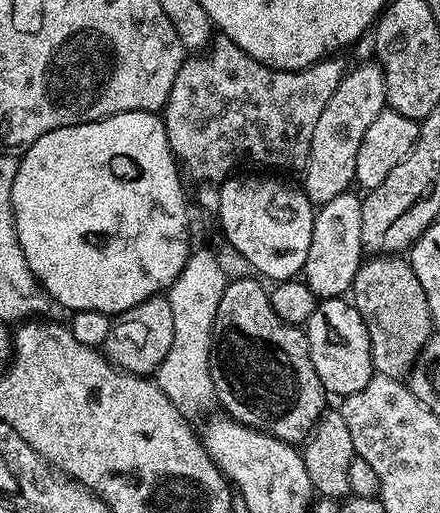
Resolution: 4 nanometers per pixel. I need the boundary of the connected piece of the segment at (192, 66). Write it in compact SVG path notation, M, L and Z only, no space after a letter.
M222 36L212 37L209 45L202 52L195 52L184 57L181 68L177 72L177 80L173 80L173 88L169 92L167 103L161 111L163 127L167 133L171 151L175 153L182 173L188 179L190 179L189 177L196 178L196 183L199 184L219 184L222 183L224 178L232 177L234 170L231 169L234 166L241 165L242 162L252 162L255 166L272 166L275 170L302 171L306 167L307 157L309 156L309 144L313 140L313 127L317 125L317 119L320 118L325 104L329 104L329 96L333 96L333 92L337 92L337 84L341 84L345 73L345 67L343 67L343 62L339 58L342 57L323 58L304 70L274 70L257 60L253 60L253 56L241 52L241 48L237 48L237 44L233 44L233 40Z

